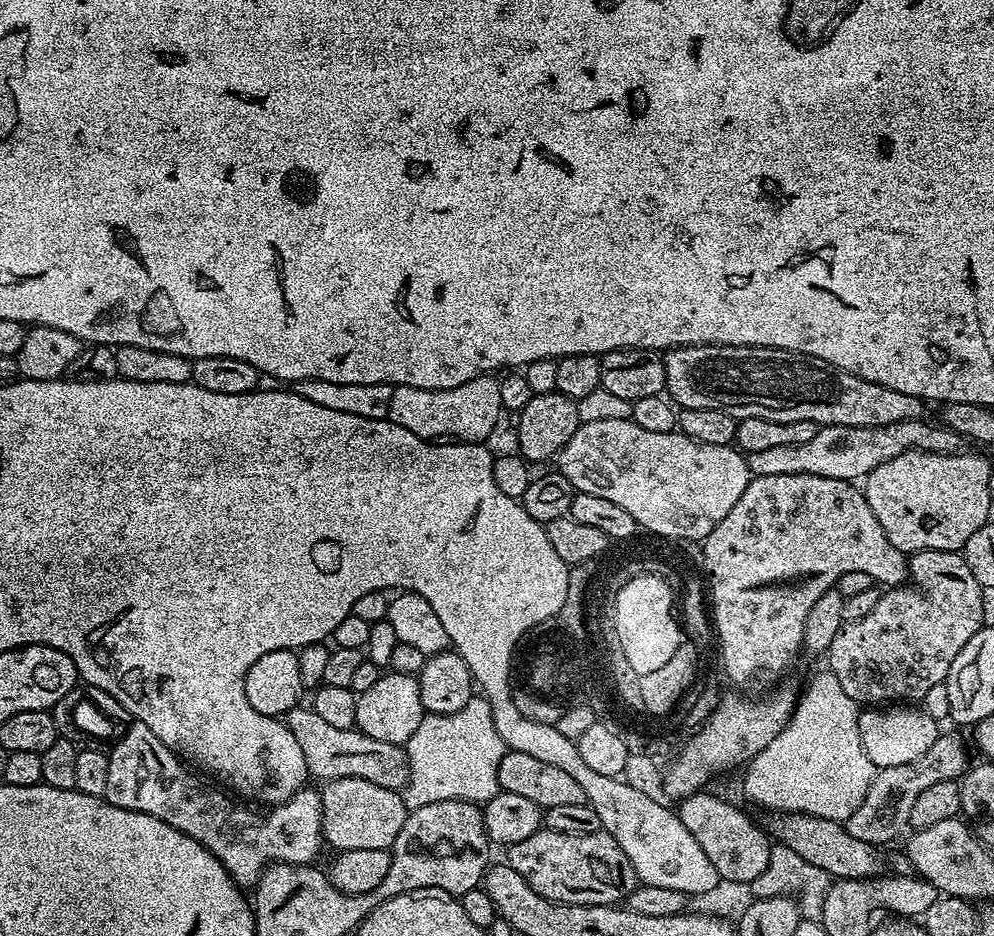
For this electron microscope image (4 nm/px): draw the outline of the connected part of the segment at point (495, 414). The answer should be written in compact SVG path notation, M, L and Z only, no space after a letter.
M485 374L446 390L426 390L418 386L393 387L387 419L398 426L406 426L410 434L418 434L418 438L423 440L436 442L441 438L455 438L460 442L484 442L495 430L500 415L502 394L499 379L495 375Z

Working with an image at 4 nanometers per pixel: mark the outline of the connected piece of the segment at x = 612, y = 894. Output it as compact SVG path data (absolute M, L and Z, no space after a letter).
M541 830L530 834L530 838L522 838L522 842L507 845L506 863L526 882L530 882L532 889L542 894L547 900L554 900L558 904L607 904L616 906L628 897L638 887L636 871L622 854L622 846L614 842L614 838L606 831L591 832L590 834L558 834Z

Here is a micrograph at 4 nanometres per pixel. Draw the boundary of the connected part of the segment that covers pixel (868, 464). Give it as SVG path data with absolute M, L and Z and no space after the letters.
M927 419L907 420L906 422L890 422L886 426L830 426L825 424L817 427L814 438L810 442L802 442L799 446L774 446L767 450L747 453L748 471L752 476L765 476L766 474L818 474L824 478L838 478L849 482L863 481L882 462L890 462L890 458L896 458L898 454L904 454L910 450L922 450L923 452L959 452L962 448L962 438L954 430L947 426L941 426L933 422L928 424Z

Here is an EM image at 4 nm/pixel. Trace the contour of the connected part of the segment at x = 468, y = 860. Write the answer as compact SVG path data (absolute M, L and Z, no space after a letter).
M466 800L438 801L409 811L406 822L392 844L389 873L386 874L376 891L379 901L418 891L439 892L459 897L467 890L479 887L487 871L490 859L486 854L490 849L488 833L484 828L484 815L477 803Z

